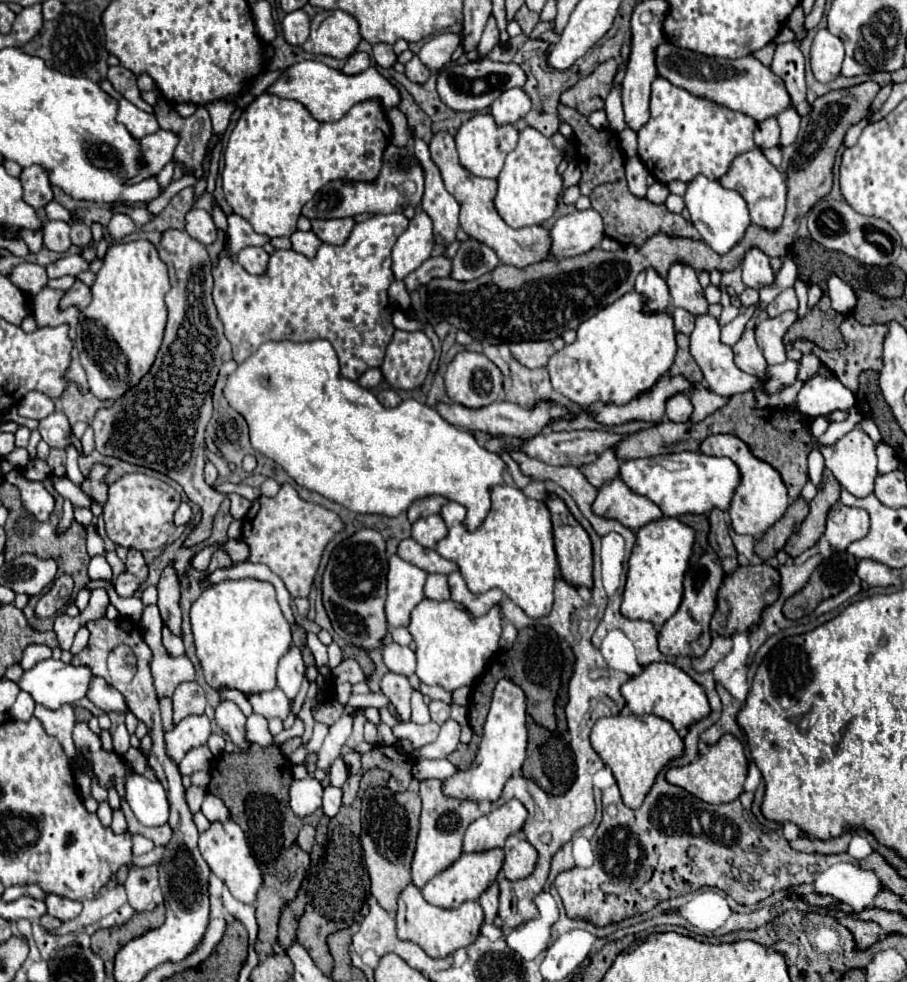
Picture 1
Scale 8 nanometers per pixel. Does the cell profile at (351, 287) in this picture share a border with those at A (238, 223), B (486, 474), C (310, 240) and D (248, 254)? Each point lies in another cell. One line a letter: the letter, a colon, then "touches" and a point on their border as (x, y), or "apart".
A: touches (228, 256)
B: touches (303, 342)
C: touches (305, 255)
D: touches (252, 273)

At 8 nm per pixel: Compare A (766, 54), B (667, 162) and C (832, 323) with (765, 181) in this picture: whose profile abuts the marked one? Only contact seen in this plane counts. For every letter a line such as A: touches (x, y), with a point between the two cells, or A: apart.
A: apart
B: touches (733, 160)
C: apart

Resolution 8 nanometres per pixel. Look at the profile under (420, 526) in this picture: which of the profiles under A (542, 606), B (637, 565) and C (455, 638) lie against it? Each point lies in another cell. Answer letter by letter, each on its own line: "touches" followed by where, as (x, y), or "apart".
A: touches (447, 529)
B: apart
C: apart

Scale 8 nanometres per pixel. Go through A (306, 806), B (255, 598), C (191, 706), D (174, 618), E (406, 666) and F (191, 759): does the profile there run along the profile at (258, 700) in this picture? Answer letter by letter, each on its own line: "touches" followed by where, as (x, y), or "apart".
A: apart
B: touches (262, 691)
C: apart
D: apart
E: apart
F: apart

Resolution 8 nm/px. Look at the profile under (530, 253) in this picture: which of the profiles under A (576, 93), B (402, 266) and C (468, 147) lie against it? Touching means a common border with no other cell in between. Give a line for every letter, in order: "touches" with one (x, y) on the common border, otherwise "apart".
A: apart
B: apart
C: touches (465, 167)

